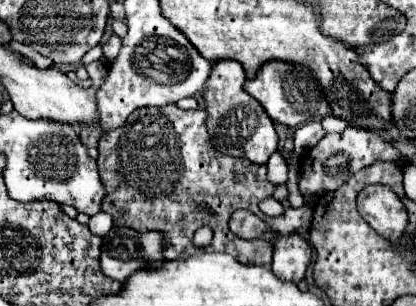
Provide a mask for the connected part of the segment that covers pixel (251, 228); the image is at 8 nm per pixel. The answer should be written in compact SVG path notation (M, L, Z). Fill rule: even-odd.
M236 210L230 218L230 230L236 236L247 240L262 238L268 240L267 225L248 210Z

